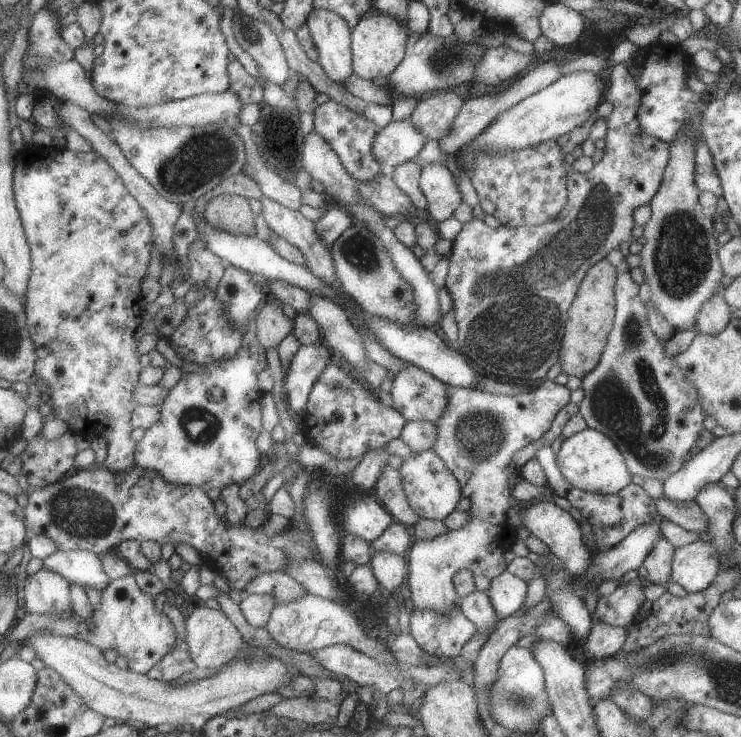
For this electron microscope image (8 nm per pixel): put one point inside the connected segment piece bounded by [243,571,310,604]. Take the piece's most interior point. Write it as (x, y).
(279, 584)

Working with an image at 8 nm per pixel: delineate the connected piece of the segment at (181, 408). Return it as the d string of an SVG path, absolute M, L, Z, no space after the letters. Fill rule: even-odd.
M257 336L249 348L241 348L234 357L206 365L201 372L183 374L161 407L161 420L146 430L144 438L137 444L137 464L145 470L156 472L168 483L178 487L197 487L207 492L222 491L232 484L242 486L252 480L269 458L258 446L258 438L265 430L262 406L265 392L260 386L260 374L269 368L268 358L267 349ZM216 386L224 390L219 402L210 398L210 388Z

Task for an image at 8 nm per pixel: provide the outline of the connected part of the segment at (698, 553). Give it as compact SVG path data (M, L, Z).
M695 541L685 546L675 548L671 563L671 580L684 587L688 593L696 593L705 590L716 579L721 570L719 555L709 542Z

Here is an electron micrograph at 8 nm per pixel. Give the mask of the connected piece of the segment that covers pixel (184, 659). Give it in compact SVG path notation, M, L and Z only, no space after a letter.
M181 647L166 656L148 675L152 679L172 683L197 667L190 650Z

